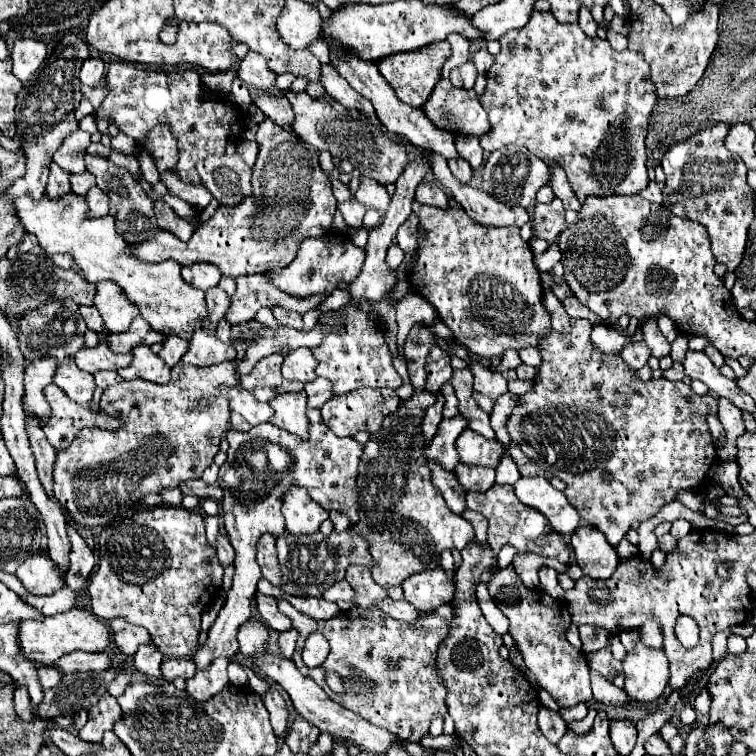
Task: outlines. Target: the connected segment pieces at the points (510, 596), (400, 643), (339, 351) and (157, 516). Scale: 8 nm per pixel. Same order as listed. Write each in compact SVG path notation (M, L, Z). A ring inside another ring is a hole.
M494 565L490 575L490 597L498 603L500 611L510 619L510 635L514 637L516 647L522 651L524 663L534 673L538 685L546 689L560 707L572 707L576 703L592 701L588 661L584 659L584 653L580 649L574 649L566 639L570 613L564 601L550 597L546 591L528 589L520 581L512 565L504 569Z
M276 601L278 609L290 617L292 627L298 631L300 649L294 651L292 659L300 673L314 679L330 697L336 695L344 699L344 707L356 711L368 723L384 727L394 735L396 725L410 725L410 739L420 741L424 735L428 735L432 717L448 715L446 691L440 677L436 677L434 661L436 649L448 633L448 621L452 619L450 605L440 605L432 615L422 613L414 623L392 619L380 609L372 611L362 607L342 611L330 621L314 621L296 611L288 601ZM312 631L322 633L330 643L330 653L320 667L308 667L302 661L302 645ZM326 673L338 673L342 677L344 693L334 693L328 687Z
M348 311L348 321L338 335L327 335L324 343L311 349L318 359L316 375L332 381L332 393L340 395L346 391L354 391L358 387L392 387L398 389L402 385L400 375L394 371L390 361L390 351L384 339L384 331L378 323L368 319L362 311Z
M148 507L148 509L140 509L136 511L132 517L122 519L118 525L114 527L106 527L100 537L100 549L98 549L98 571L94 573L94 577L90 579L90 597L92 597L92 611L96 613L96 617L110 621L116 617L124 617L126 621L130 621L132 625L142 625L150 631L154 645L166 655L166 657L192 657L198 651L198 635L200 635L200 617L202 611L210 605L212 597L216 595L216 591L222 585L222 565L218 565L218 557L216 551L206 543L206 527L204 527L204 515L200 511L188 511L184 507Z

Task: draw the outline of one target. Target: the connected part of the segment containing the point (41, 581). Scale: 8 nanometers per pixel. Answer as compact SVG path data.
M44 553L28 557L16 569L16 577L30 593L36 593L36 595L52 595L54 591L64 587L64 573Z

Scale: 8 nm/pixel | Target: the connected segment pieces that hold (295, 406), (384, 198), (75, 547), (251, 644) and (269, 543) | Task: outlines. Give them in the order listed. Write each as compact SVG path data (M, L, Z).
M284 393L270 401L270 407L274 409L274 415L270 417L270 423L276 427L286 429L292 435L298 435L300 439L308 437L308 419L306 419L306 397L300 393Z
M362 177L360 187L354 193L354 199L364 203L366 207L374 207L381 213L384 213L390 204L390 195L384 189L384 185L380 185L378 181L374 181L370 177Z
M68 521L68 537L72 543L72 551L70 551L70 567L66 571L66 587L78 593L88 581L96 565L96 557L86 545L86 541L80 537L72 521Z
M250 619L246 625L240 627L240 633L238 633L238 643L240 643L240 653L242 655L252 655L252 653L262 653L266 649L266 639L268 639L268 633L266 629Z
M262 535L258 539L258 553L256 553L256 561L262 569L262 577L268 579L272 585L280 585L280 567L276 561L276 537L272 535Z

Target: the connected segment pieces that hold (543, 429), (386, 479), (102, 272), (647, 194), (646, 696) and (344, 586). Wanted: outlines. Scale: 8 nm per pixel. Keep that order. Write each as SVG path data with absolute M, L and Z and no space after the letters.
M572 319L570 333L552 331L540 341L540 369L534 377L534 389L520 397L506 429L510 439L536 465L566 483L566 497L576 505L580 517L600 529L610 545L618 545L634 521L654 517L662 505L670 503L680 489L700 487L716 461L706 415L718 413L718 401L712 395L698 395L690 385L672 383L664 377L640 381L620 355L604 355L590 347L592 323Z
M430 391L414 393L408 401L402 401L400 409L384 419L384 429L364 445L358 465L360 521L350 531L368 543L368 551L376 563L372 577L382 587L400 585L404 577L416 571L436 569L440 567L438 561L444 549L462 551L474 541L472 525L452 513L440 493L432 489L422 437L404 437L404 427L408 433L414 431L420 425L424 409L432 403L436 403L436 393Z
M66 193L58 199L44 195L36 201L32 195L16 197L14 201L16 215L22 221L22 227L38 237L40 247L48 253L68 253L72 255L74 267L88 283L100 283L104 279L114 281L124 289L128 299L140 309L140 315L158 331L166 335L176 333L184 339L192 337L192 331L200 327L200 319L206 317L204 291L192 289L180 277L180 265L176 261L146 263L138 257L132 257L128 241L116 233L114 217L90 217L88 203L76 193Z
M652 181L642 193L640 193L640 197L644 197L644 199L648 199L648 201L654 201L654 203L662 203L662 183L658 183L658 181Z
M640 641L628 651L622 661L626 673L626 687L630 699L640 703L656 703L668 685L668 659L664 651L648 649Z
M344 579L338 581L324 593L324 597L328 601L345 601L345 602L353 602L354 600L354 589L350 586L350 584Z

